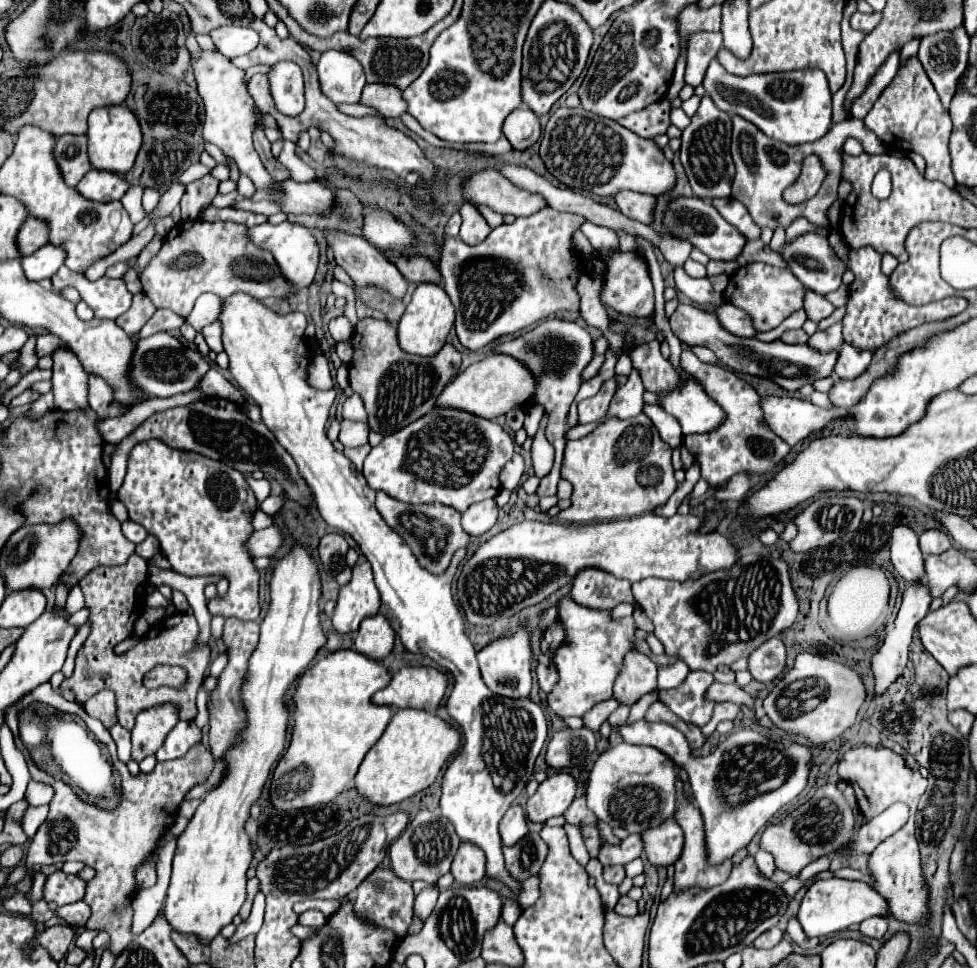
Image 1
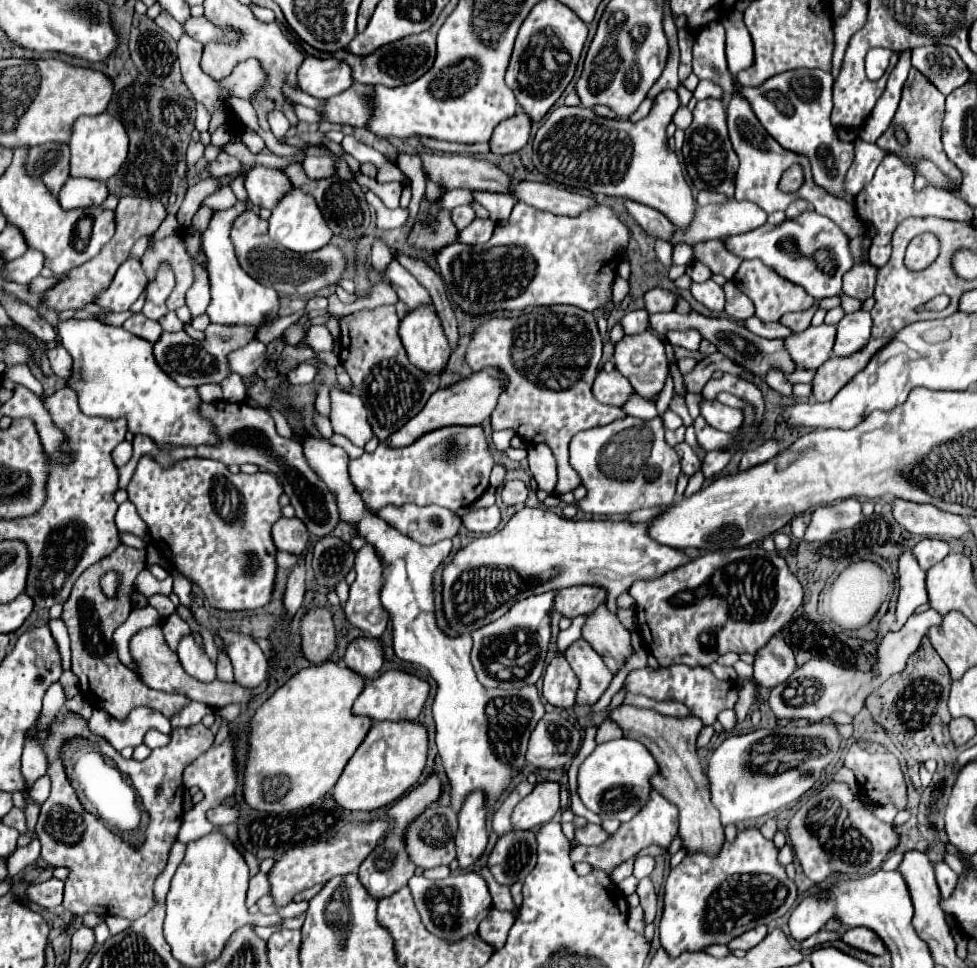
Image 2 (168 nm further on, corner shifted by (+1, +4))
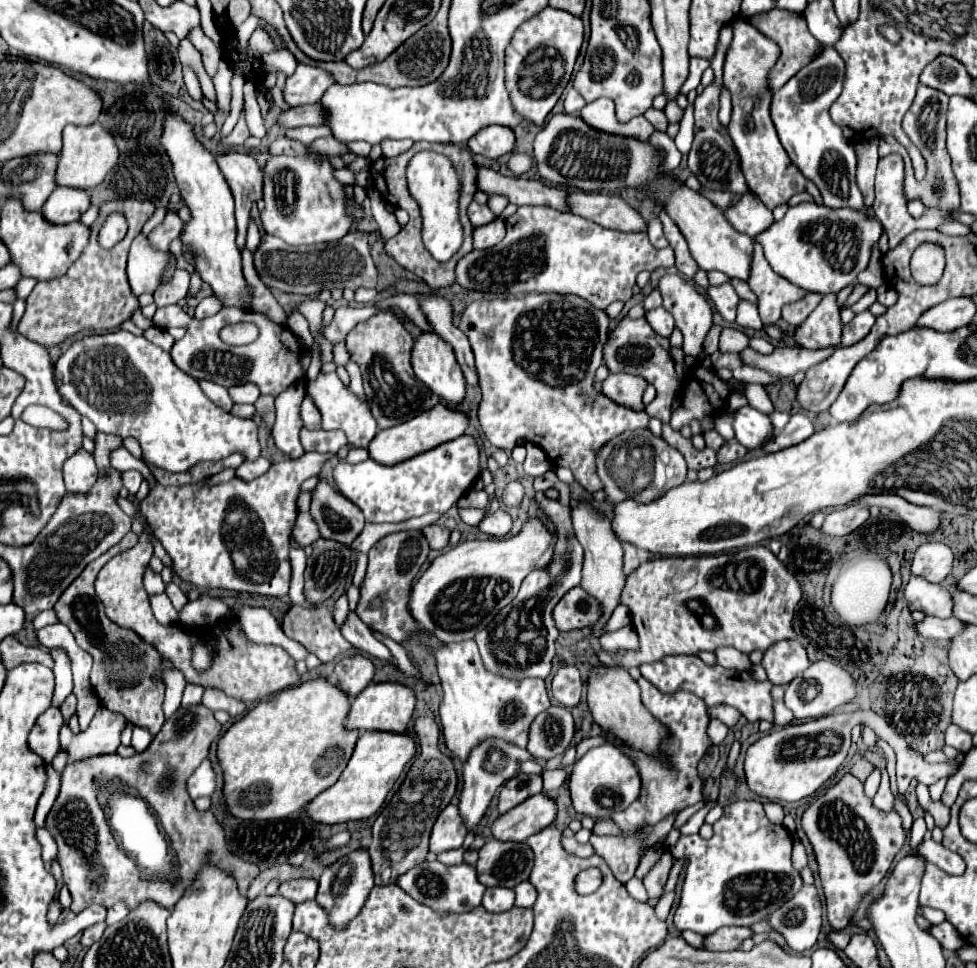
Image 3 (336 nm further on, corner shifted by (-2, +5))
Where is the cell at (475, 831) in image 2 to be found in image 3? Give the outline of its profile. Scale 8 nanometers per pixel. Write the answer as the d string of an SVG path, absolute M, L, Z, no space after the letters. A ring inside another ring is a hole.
M488 740L486 744L474 748L474 752L470 754L470 760L464 764L464 786L462 786L460 802L458 802L458 810L468 832L474 832L474 828L480 824L482 816L486 814L496 790L504 786L512 776L516 776L520 772L520 764L526 760L534 760L536 764L546 768L546 762L540 758L534 758L528 750L514 748L512 744L506 744L500 740Z

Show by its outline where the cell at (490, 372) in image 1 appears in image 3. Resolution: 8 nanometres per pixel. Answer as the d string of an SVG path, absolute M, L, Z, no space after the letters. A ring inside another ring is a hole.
M440 402L432 410L424 410L422 414L408 420L406 424L398 424L390 430L380 430L374 436L374 440L370 442L368 450L370 450L370 456L382 464L398 464L404 458L410 458L410 456L416 456L418 452L424 452L426 448L434 448L434 444L442 444L446 440L458 438L460 434L464 434L468 424L470 424L470 416L466 412L450 408Z

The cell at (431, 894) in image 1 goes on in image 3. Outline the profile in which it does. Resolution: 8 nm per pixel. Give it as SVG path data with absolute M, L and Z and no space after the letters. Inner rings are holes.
M458 848L458 850L450 850L450 852L444 852L444 854L438 854L438 860L446 866L454 866L454 864L460 864L464 862L464 848Z

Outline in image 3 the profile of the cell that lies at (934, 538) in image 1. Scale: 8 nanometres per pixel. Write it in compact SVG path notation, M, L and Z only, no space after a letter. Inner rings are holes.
M924 542L912 560L912 574L938 584L952 572L952 550L942 542Z

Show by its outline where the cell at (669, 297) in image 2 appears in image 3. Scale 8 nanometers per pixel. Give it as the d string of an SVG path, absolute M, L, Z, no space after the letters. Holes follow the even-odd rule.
M668 274L660 280L658 290L664 300L664 308L674 316L676 328L684 334L684 354L698 356L702 342L712 326L712 306L698 290L678 274Z

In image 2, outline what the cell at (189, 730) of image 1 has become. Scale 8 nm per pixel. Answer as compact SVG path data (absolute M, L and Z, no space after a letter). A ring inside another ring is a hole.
M151 729L151 731L145 733L143 743L145 743L149 749L155 749L155 747L163 747L165 743L169 743L167 737L169 737L169 735L163 735L163 733L159 733L157 729Z

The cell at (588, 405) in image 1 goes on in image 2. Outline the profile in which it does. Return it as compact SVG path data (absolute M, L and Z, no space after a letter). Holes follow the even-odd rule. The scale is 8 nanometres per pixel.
M599 371L593 383L593 395L607 405L623 407L627 397L631 397L633 393L635 389L631 389L631 383L619 371L613 371L613 373Z

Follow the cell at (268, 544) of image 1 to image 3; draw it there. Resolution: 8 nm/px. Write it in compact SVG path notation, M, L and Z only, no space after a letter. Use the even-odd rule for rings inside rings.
M298 514L292 530L290 530L290 538L300 546L300 548L306 548L310 544L314 544L318 538L320 538L320 532L318 532L318 526L314 524L312 516L310 514Z

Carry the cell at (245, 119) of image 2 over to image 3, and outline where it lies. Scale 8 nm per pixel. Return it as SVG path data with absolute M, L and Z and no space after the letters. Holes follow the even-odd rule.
M196 28L192 34L190 34L190 42L198 48L198 52L202 54L202 60L204 60L204 68L208 72L210 78L216 76L216 70L218 70L218 62L220 62L220 52L218 52L218 46L202 32L202 28Z

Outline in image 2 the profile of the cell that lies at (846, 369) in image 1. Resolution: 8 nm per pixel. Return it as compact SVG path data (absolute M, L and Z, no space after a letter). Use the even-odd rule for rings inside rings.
M859 311L845 315L837 325L837 339L833 353L839 357L847 357L867 345L871 337L871 315L869 311Z

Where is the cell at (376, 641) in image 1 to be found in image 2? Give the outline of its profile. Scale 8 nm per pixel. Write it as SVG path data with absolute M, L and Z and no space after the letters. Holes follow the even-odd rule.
M371 637L355 639L347 647L343 663L347 669L361 675L363 679L373 679L383 665L383 647L377 639Z

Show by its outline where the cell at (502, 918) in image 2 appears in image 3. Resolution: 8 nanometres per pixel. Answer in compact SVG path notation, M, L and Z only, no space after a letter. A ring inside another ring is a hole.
M488 888L486 896L482 898L482 906L490 914L508 912L510 908L514 908L514 890L508 890L508 888Z

